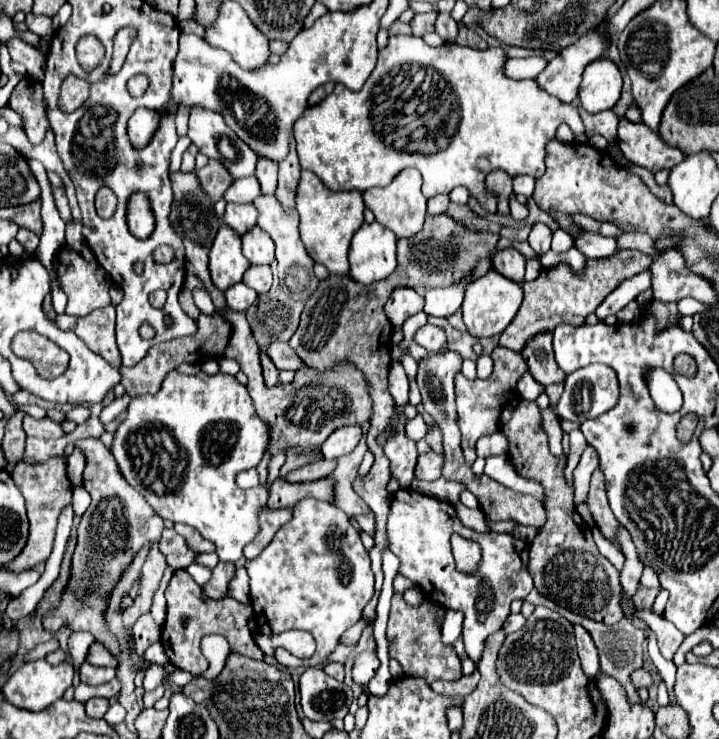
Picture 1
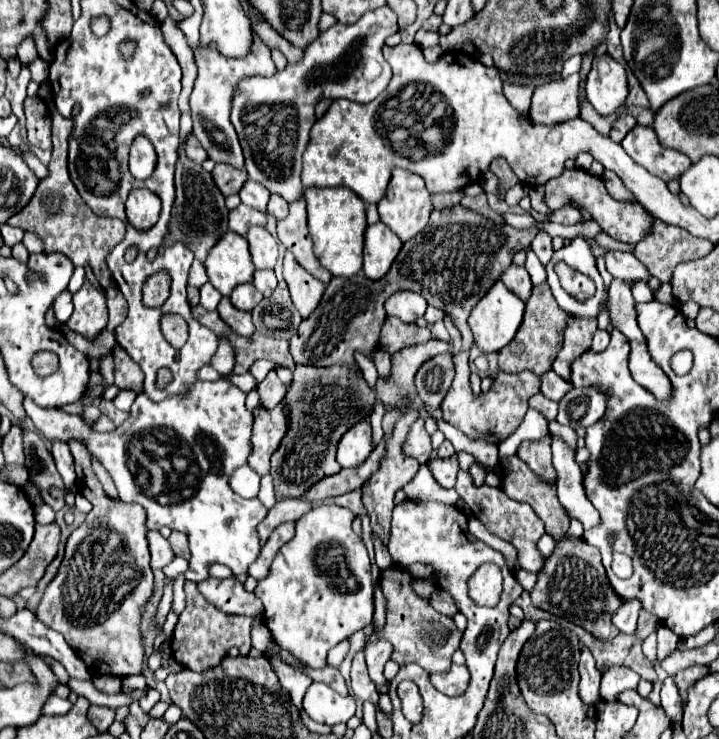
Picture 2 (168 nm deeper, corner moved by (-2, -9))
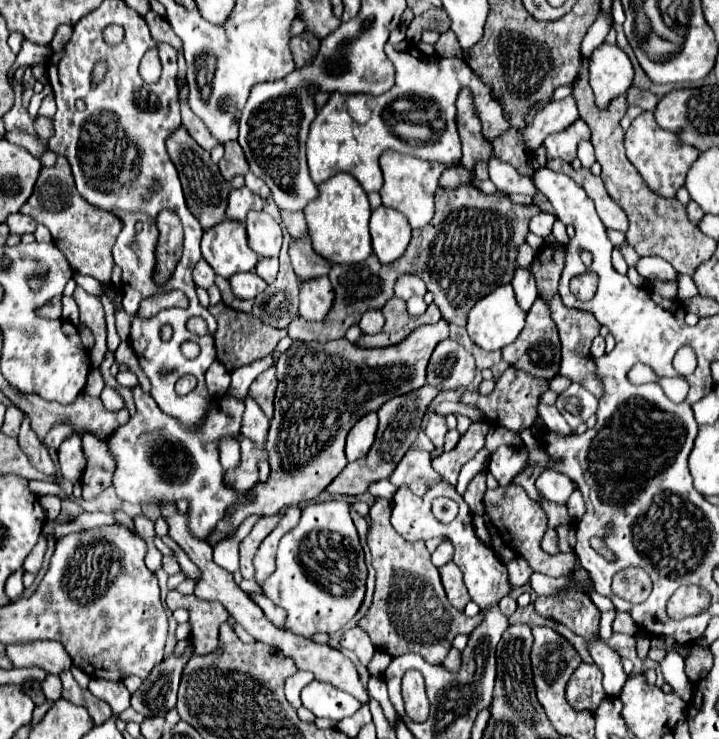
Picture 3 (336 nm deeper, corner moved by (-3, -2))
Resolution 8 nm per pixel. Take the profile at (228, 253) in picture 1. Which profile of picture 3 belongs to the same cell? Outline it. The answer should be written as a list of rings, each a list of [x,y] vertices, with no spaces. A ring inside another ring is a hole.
[[[225,219],[203,233],[201,251],[205,261],[223,279],[229,279],[239,271],[253,271],[259,261],[257,253],[247,245],[245,227],[231,219]]]

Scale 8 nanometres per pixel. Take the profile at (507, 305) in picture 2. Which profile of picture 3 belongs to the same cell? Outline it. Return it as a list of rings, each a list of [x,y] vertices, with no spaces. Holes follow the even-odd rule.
[[[501,285],[493,293],[483,297],[469,311],[469,319],[467,319],[467,327],[465,329],[467,329],[471,341],[477,347],[481,347],[485,351],[497,351],[497,349],[503,349],[509,343],[513,343],[517,339],[517,335],[521,333],[523,325],[525,325],[525,311],[517,305],[513,287],[511,285]]]

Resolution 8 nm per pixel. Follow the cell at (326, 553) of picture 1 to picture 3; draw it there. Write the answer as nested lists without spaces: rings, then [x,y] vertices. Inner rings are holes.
[[[347,501],[313,503],[303,507],[299,525],[279,541],[277,569],[263,583],[263,595],[287,611],[287,631],[301,637],[311,637],[315,633],[335,633],[343,629],[343,625],[361,607],[365,595],[365,579],[367,579],[367,567],[363,559],[363,549],[359,545],[357,529],[349,513],[349,503]]]

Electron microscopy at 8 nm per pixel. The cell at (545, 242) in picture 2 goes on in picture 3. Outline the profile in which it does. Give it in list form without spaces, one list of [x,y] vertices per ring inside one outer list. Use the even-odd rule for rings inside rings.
[[[541,211],[529,221],[529,231],[533,231],[539,237],[547,237],[547,235],[551,235],[553,223],[555,223],[555,215]]]

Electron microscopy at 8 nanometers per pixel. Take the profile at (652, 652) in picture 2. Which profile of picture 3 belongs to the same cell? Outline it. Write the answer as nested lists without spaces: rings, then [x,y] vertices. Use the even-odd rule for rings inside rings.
[[[667,649],[667,655],[665,655],[665,659],[659,665],[661,665],[661,671],[665,675],[665,681],[671,685],[673,693],[677,697],[681,697],[685,703],[689,703],[691,701],[691,689],[693,687],[691,687],[687,675],[683,671],[685,661],[683,661],[681,653],[677,649]]]

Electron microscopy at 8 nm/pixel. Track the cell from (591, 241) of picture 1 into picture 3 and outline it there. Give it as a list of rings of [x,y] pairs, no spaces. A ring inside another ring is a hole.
[[[641,257],[635,269],[649,281],[661,279],[661,281],[677,281],[679,273],[673,269],[671,263],[667,263],[661,257]]]

